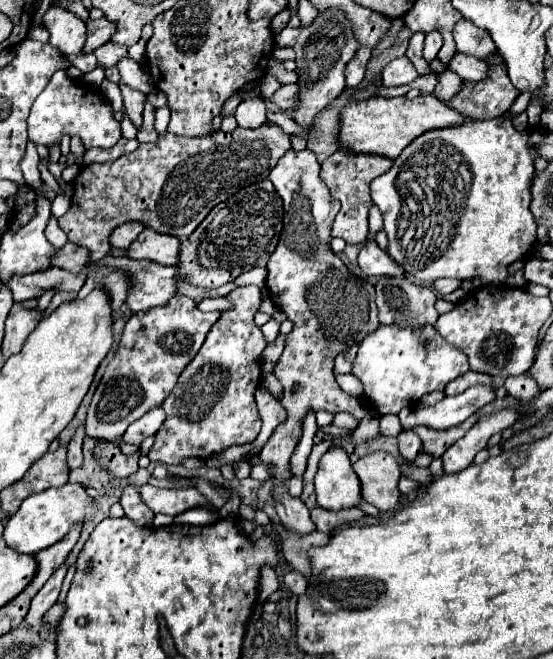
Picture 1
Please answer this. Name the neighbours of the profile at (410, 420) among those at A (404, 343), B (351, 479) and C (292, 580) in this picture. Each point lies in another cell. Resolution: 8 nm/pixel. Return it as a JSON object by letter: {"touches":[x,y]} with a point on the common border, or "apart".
{"A":{"touches":[407,407]},"B":"apart","C":"apart"}

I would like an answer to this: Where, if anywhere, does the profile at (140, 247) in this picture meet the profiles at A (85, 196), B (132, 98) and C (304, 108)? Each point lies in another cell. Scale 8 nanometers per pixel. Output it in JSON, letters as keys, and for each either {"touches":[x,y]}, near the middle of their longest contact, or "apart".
{"A":{"touches":[161,233]},"B":"apart","C":"apart"}

